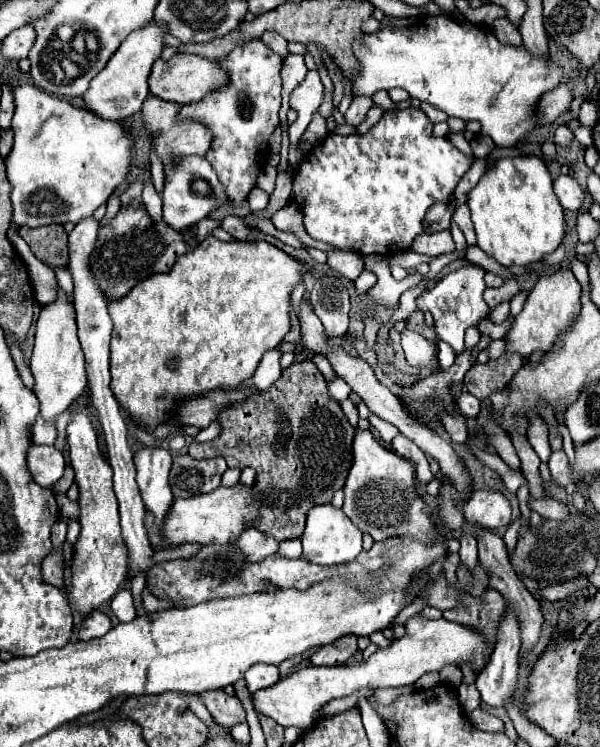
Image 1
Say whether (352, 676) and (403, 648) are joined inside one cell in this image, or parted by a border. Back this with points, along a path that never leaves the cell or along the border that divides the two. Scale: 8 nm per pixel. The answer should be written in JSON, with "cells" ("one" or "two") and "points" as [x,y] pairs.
{"cells":"one","points":[[380,663]]}

